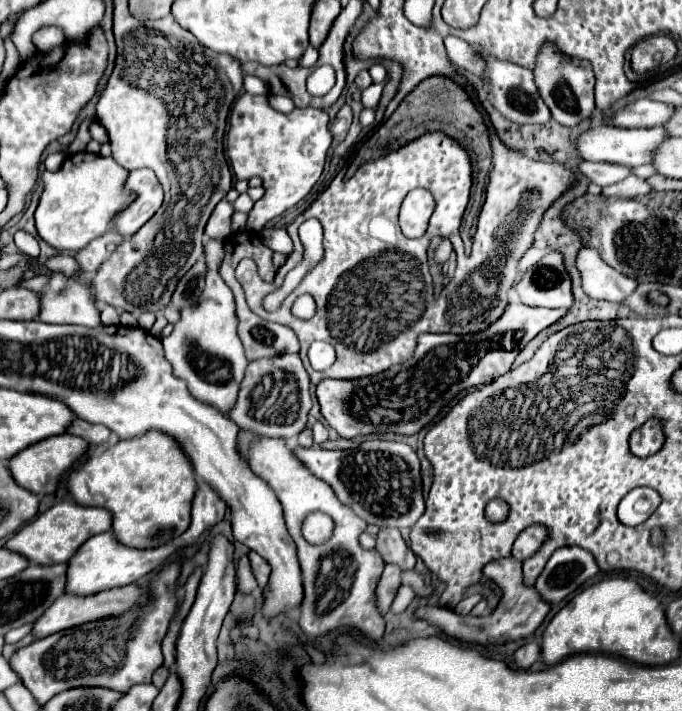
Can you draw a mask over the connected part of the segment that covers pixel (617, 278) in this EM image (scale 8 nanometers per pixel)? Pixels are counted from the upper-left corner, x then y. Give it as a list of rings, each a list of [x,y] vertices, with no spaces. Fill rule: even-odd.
[[[582,246],[578,250],[576,268],[580,270],[584,292],[596,300],[622,302],[638,286],[636,280],[610,268],[590,246]]]

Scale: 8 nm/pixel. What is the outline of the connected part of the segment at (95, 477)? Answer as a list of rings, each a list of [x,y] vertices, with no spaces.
[[[150,430],[140,438],[120,440],[100,456],[88,456],[68,474],[66,490],[76,504],[106,508],[112,514],[114,540],[144,550],[164,546],[186,532],[196,478],[174,438]]]

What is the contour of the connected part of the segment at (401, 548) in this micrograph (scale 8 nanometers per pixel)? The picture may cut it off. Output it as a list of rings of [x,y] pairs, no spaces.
[[[380,528],[376,538],[376,552],[386,564],[396,564],[402,570],[412,570],[416,564],[416,556],[406,546],[398,528]]]

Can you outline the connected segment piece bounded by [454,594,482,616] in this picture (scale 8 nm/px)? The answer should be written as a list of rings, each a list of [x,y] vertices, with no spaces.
[[[472,594],[472,596],[468,596],[468,598],[464,598],[454,610],[460,614],[460,616],[464,616],[464,614],[468,614],[478,602],[482,600],[482,594]]]

